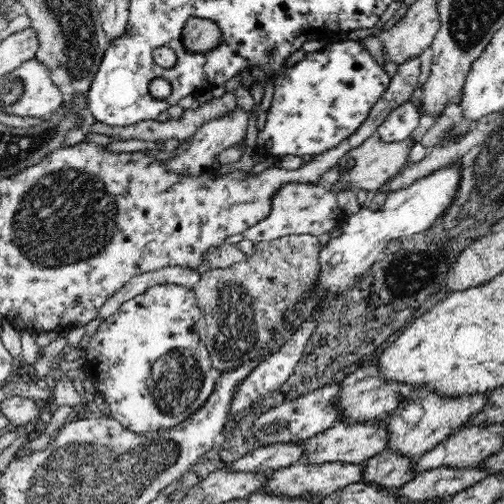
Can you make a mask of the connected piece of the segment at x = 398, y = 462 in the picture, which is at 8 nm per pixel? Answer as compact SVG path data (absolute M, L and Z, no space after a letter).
M385 448L381 453L362 463L360 483L376 485L382 489L400 487L416 475L412 469L412 462L412 459Z

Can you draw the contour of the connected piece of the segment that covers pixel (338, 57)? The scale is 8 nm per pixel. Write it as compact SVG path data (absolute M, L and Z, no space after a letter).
M362 40L336 41L308 53L275 78L273 101L266 126L258 134L258 148L274 157L322 155L362 127L391 78Z

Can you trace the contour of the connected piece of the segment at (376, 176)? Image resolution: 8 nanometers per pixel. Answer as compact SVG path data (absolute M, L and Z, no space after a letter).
M379 134L368 138L362 146L358 146L356 150L350 150L348 154L344 155L339 162L340 173L339 181L344 183L346 187L342 190L352 190L358 192L364 190L370 192L371 190L380 191L384 189L389 181L400 172L400 168L408 164L411 149L413 148L413 140L404 140L404 142L394 142L394 144L385 144L379 138Z

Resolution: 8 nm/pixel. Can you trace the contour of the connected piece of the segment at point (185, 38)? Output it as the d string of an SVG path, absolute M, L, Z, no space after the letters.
M190 16L182 30L182 47L190 53L204 54L222 42L219 26L209 18Z

